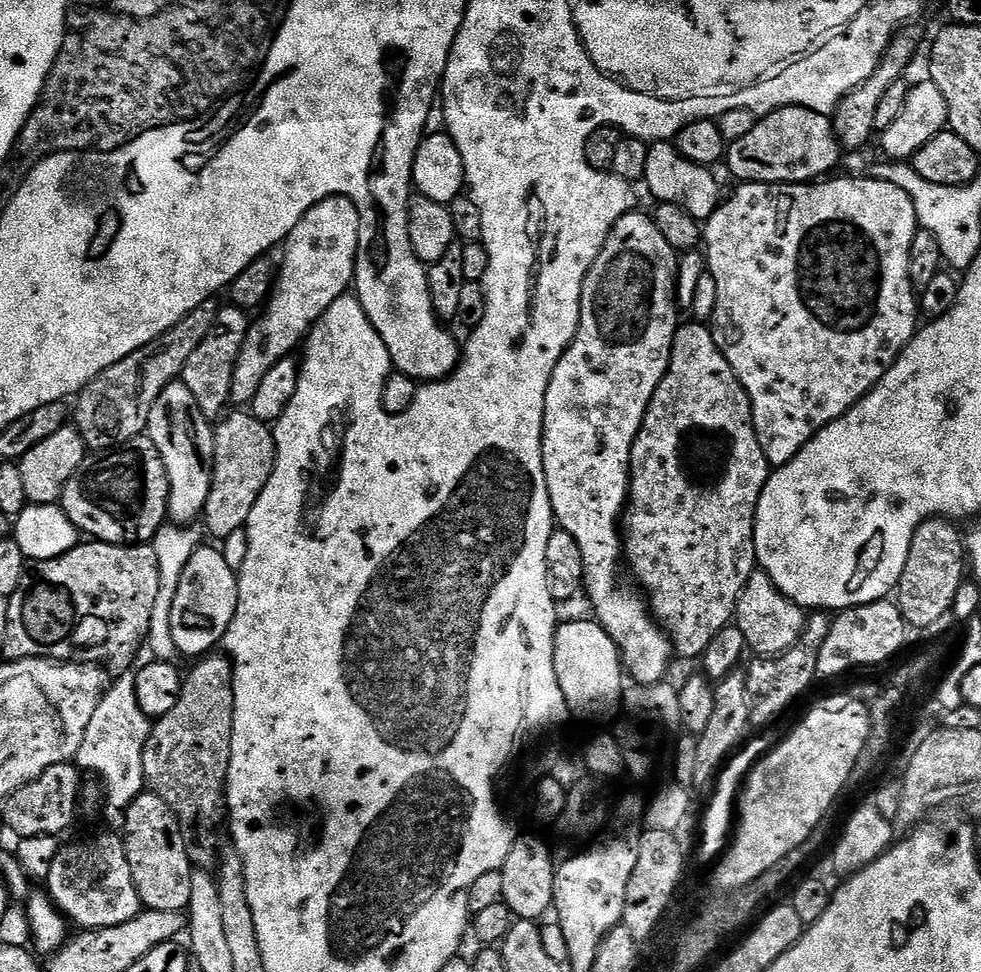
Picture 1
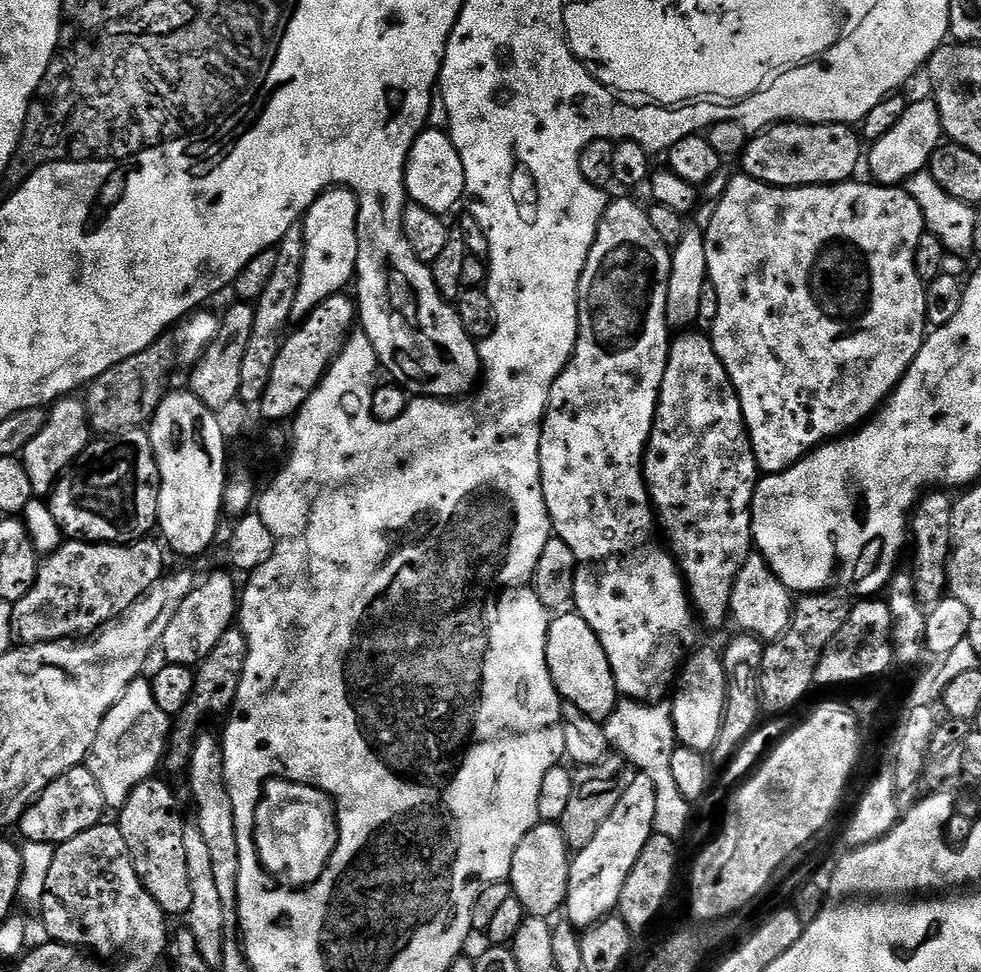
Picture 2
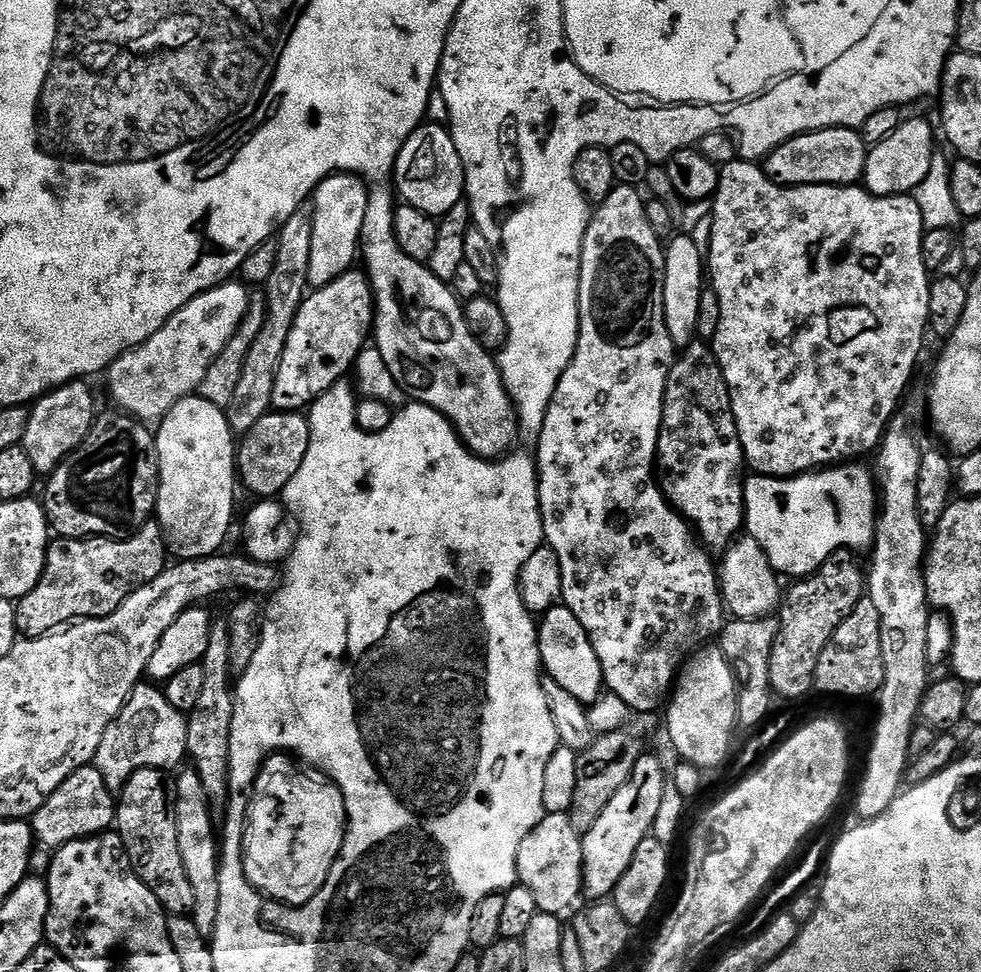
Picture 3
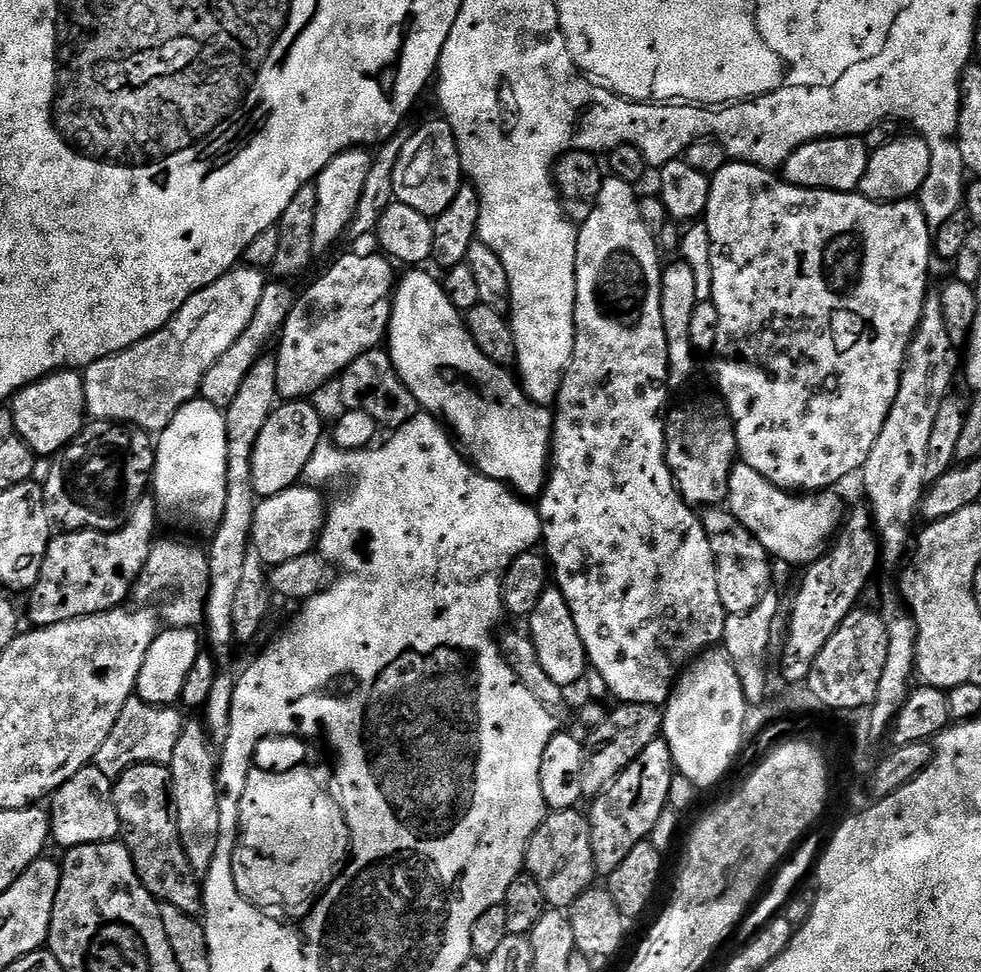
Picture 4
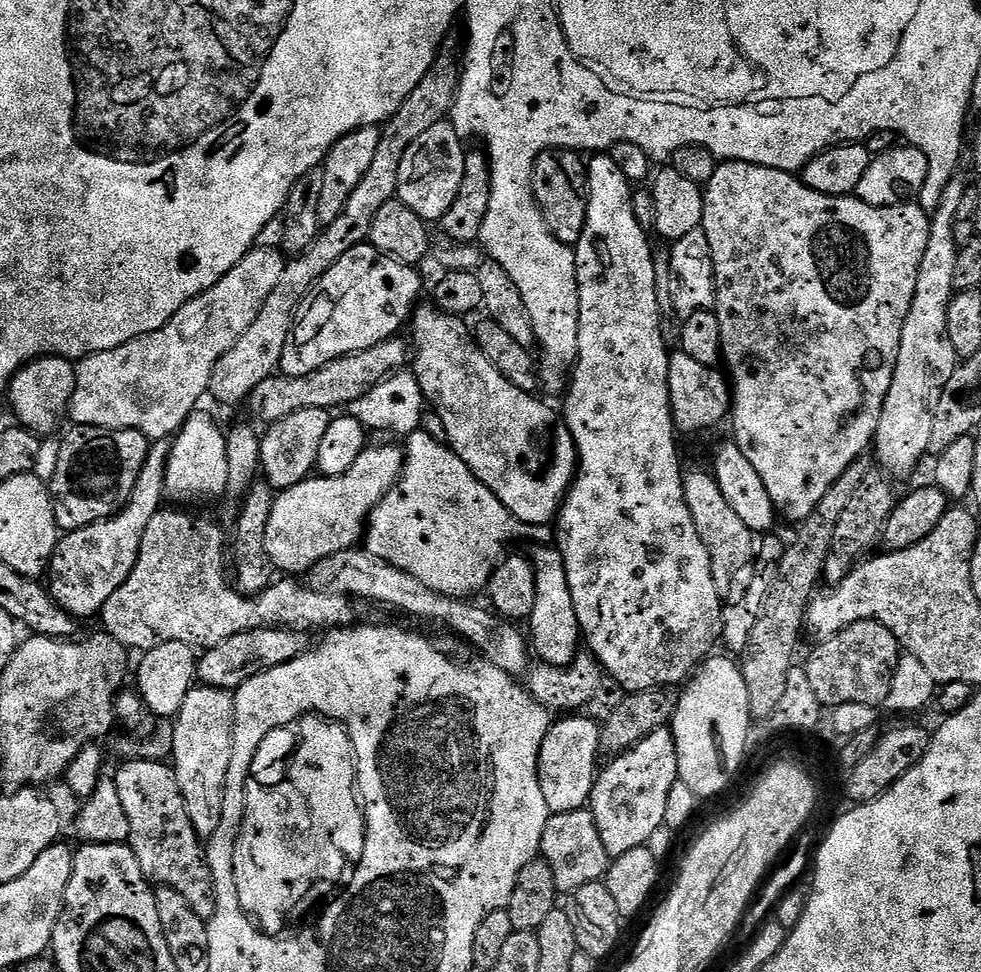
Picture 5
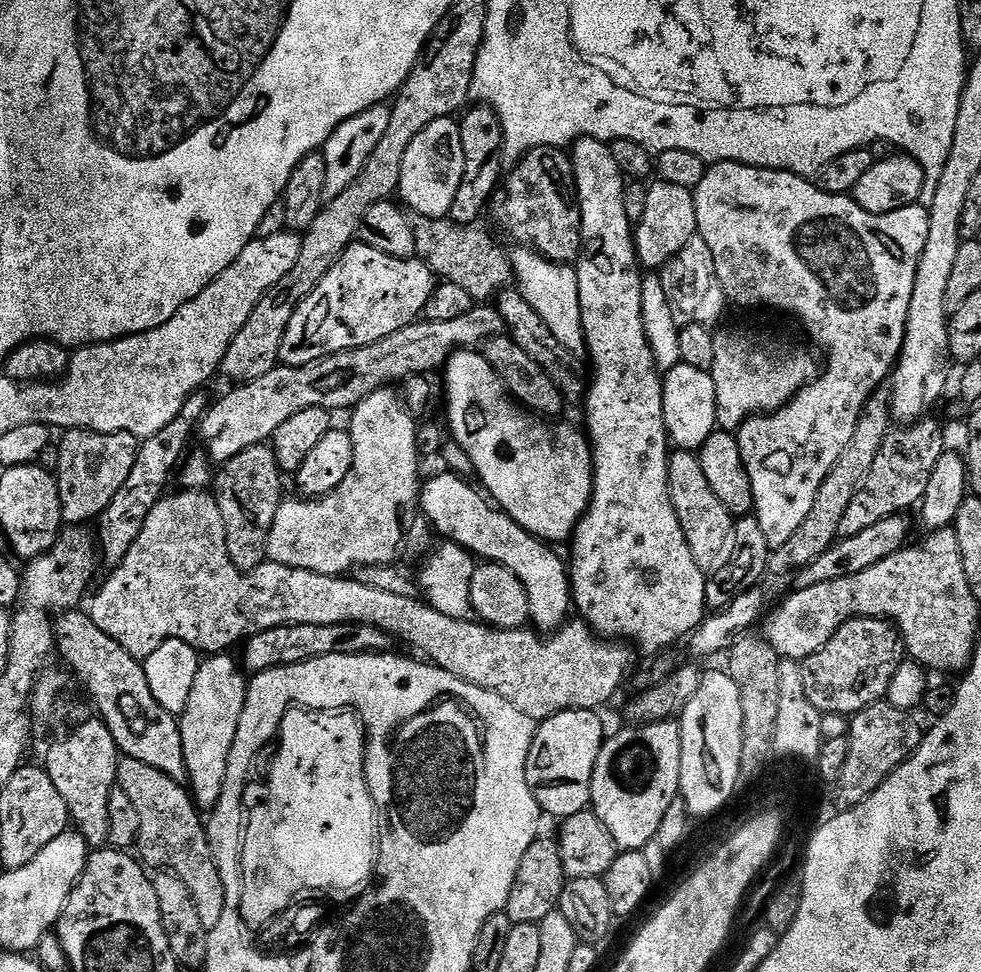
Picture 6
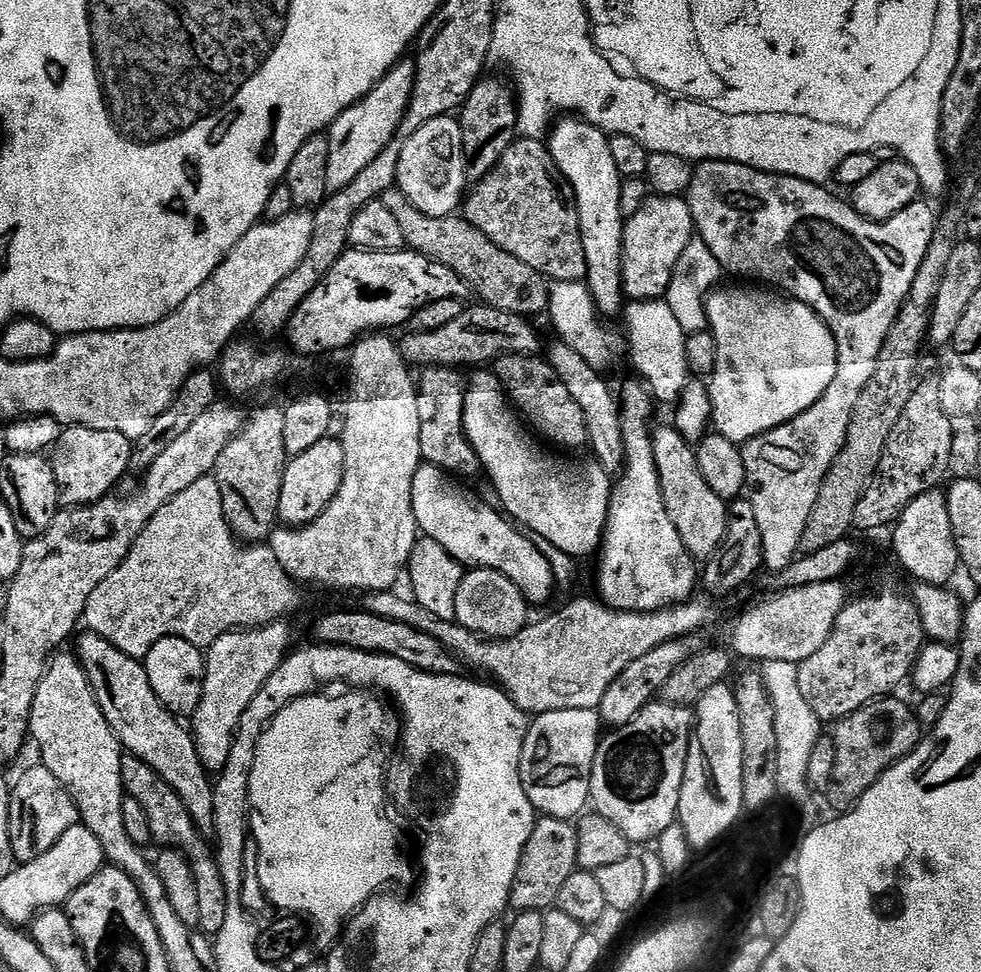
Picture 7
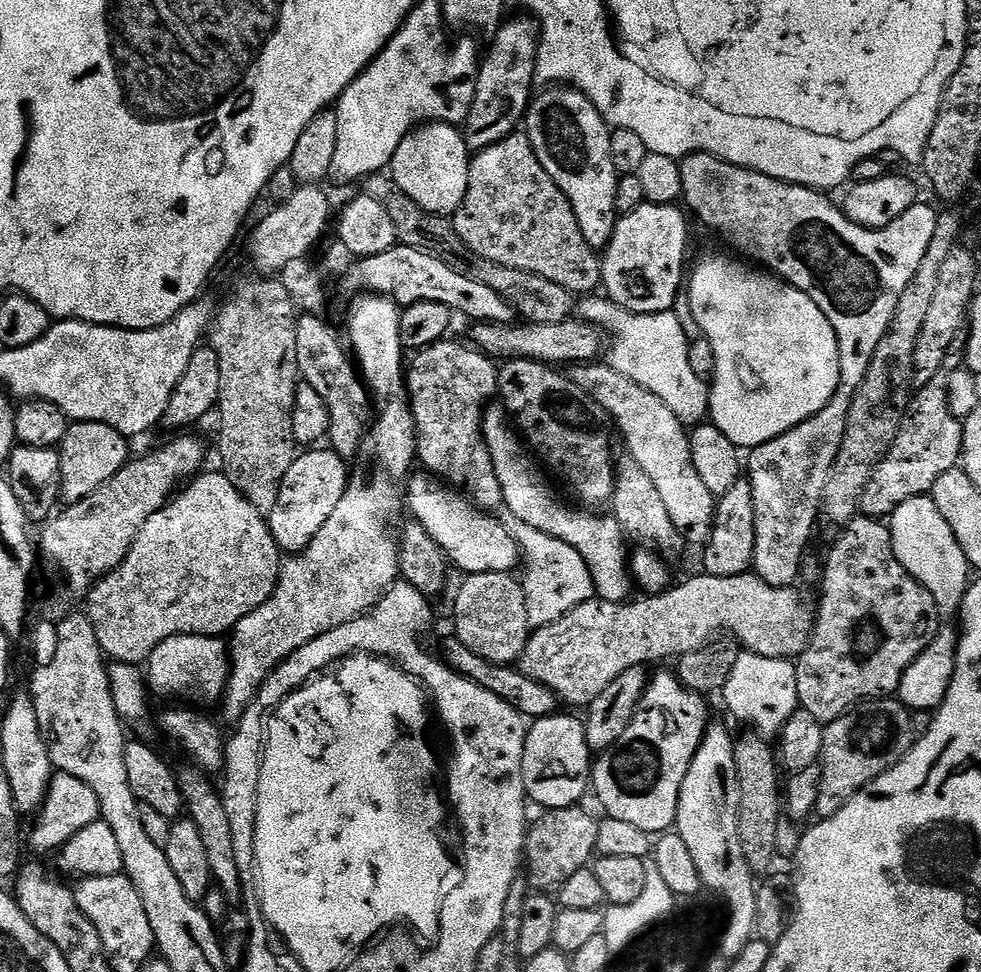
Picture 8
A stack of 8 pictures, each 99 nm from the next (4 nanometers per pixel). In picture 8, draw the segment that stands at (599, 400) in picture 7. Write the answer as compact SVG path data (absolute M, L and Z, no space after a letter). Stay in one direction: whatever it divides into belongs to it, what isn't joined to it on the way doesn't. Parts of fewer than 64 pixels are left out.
M621 456L616 460L616 488L612 491L610 501L611 515L619 522L625 537L632 539L633 536L634 539L641 540L644 543L641 545L655 550L661 557L678 555L686 548L686 541L674 522L670 522L670 514L662 503L662 497L658 490L654 490L654 482L647 476L646 470L642 470L642 466L634 462L632 456Z

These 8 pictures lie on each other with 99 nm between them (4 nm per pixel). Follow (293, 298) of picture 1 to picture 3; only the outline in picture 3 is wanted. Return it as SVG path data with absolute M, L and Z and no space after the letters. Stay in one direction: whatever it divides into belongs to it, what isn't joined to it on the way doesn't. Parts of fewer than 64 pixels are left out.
M333 174L316 187L314 193L314 242L310 246L308 283L313 289L324 288L334 278L349 271L358 260L362 222L368 209L368 189L359 176Z

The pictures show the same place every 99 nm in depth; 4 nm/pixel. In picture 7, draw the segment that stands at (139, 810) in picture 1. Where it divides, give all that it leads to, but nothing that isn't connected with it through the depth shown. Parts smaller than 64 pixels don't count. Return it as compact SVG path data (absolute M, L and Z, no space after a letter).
M122 755L122 782L125 793L132 796L134 802L140 803L142 810L146 810L146 819L150 822L150 834L153 841L157 845L160 843L161 849L172 848L175 852L181 852L190 862L194 870L194 883L198 886L198 903L200 913L202 913L199 931L209 938L215 938L226 922L228 899L226 898L226 882L222 882L222 874L218 870L218 862L209 841L196 828L182 800L178 798L178 794L162 780L157 772L150 770L146 762L142 762L136 756Z

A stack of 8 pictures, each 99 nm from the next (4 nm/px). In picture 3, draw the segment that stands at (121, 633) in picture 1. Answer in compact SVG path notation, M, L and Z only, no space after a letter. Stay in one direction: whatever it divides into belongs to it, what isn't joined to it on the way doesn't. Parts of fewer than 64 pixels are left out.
M156 522L143 524L140 531L127 538L60 538L49 543L40 584L16 604L17 633L24 638L46 636L73 622L108 616L126 602L131 592L154 582L164 572L164 552L166 556L164 531Z

